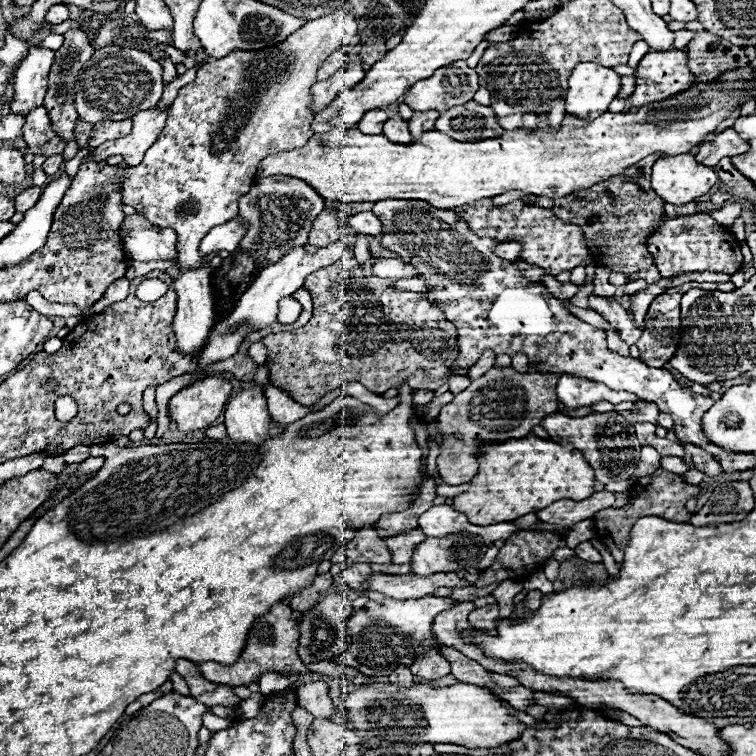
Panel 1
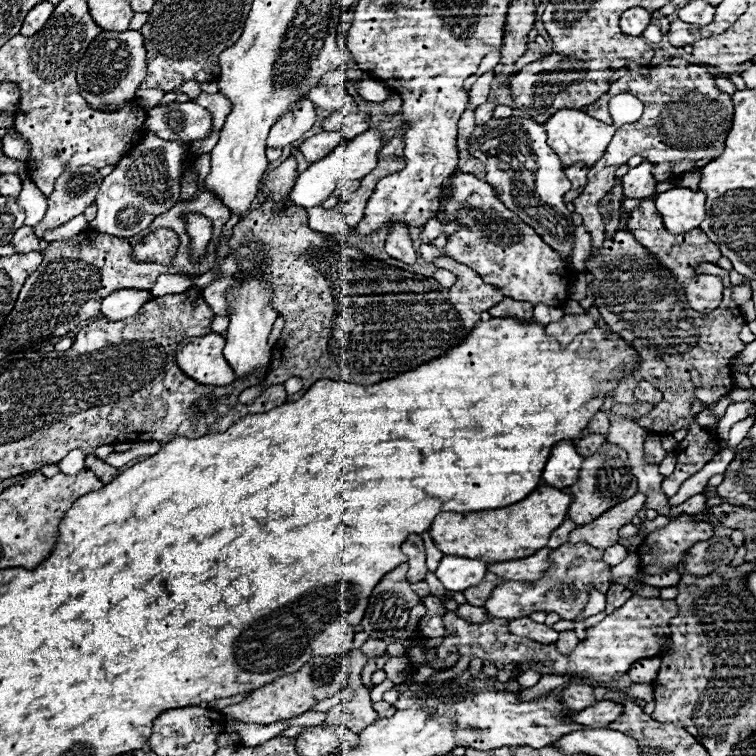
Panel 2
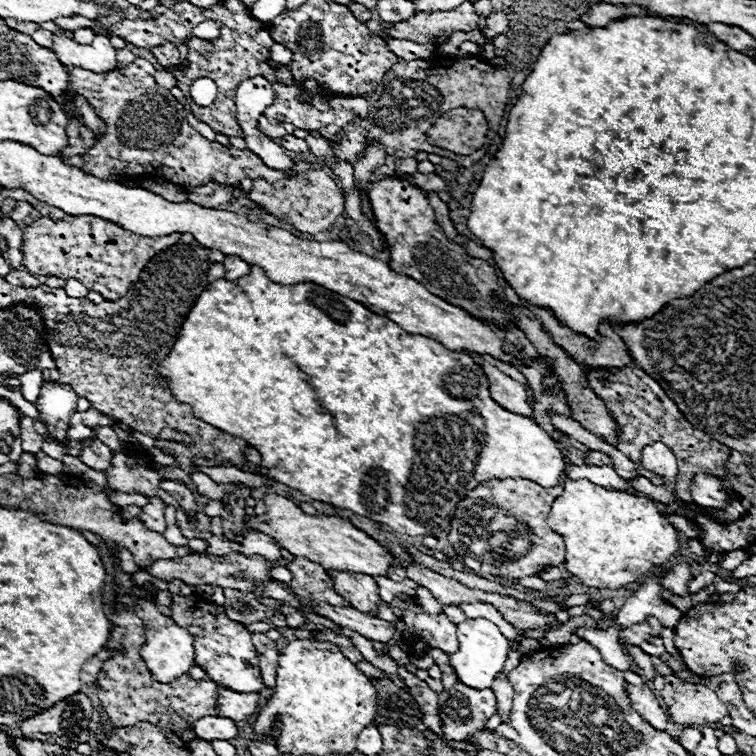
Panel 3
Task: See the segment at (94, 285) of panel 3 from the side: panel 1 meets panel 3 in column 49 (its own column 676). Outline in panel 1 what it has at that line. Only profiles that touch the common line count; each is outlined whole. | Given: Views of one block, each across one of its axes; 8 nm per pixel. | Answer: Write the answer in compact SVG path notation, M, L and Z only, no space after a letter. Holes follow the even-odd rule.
M698 212L692 216L664 220L652 238L648 238L648 250L654 256L654 264L662 276L680 276L684 272L724 272L734 274L742 268L740 242L722 228L710 214Z

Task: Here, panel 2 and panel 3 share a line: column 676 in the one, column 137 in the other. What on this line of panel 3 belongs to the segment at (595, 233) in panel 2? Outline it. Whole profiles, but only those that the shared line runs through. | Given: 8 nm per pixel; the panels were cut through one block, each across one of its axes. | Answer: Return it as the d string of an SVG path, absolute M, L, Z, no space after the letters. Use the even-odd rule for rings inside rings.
M136 58L132 64L124 66L124 68L116 68L108 74L94 74L94 72L86 72L86 70L80 70L80 68L66 68L66 72L70 74L70 82L72 82L72 88L74 92L82 94L88 104L94 108L96 116L104 120L106 124L106 132L102 138L96 138L96 144L86 152L82 154L82 160L84 164L80 166L80 170L84 170L86 174L92 174L96 178L102 178L102 180L114 180L114 182L122 182L132 176L138 176L142 178L144 176L152 176L152 178L164 178L176 186L182 186L184 190L192 190L196 186L202 186L202 182L208 182L208 180L214 180L214 182L220 182L224 186L232 186L232 184L238 184L242 178L268 178L268 182L278 182L278 180L284 180L284 178L294 178L302 172L308 172L308 170L318 170L320 164L310 164L306 160L296 160L294 166L292 166L292 172L286 174L282 170L274 170L274 168L268 168L262 158L258 158L256 154L252 154L250 150L238 150L234 146L222 146L220 142L210 142L206 140L202 134L198 134L184 118L184 108L180 106L180 102L162 86L156 84L154 80L154 66L142 58Z

